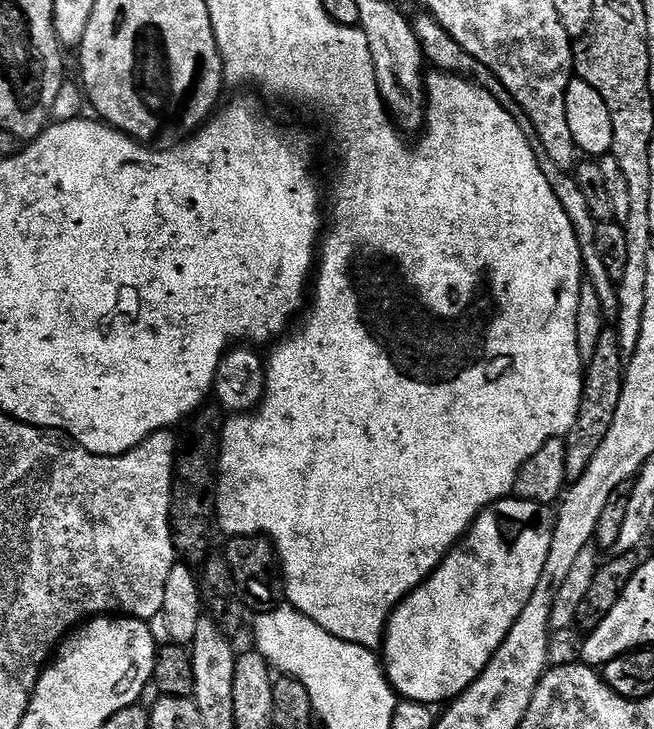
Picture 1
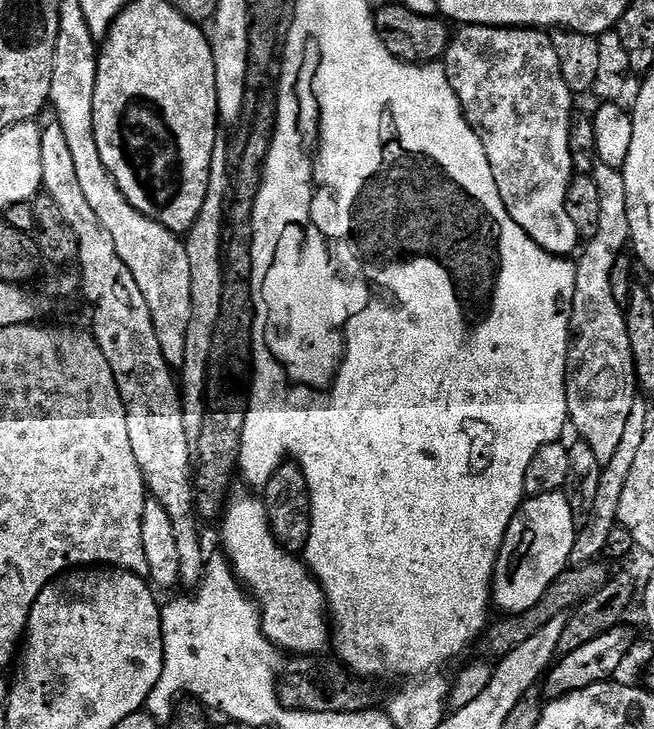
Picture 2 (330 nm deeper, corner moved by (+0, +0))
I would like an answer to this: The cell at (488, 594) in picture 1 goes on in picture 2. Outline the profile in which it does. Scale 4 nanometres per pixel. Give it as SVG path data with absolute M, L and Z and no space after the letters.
M563 491L554 494L542 494L525 499L516 511L516 516L504 535L504 544L500 548L500 556L496 560L496 572L492 576L492 599L495 607L501 608L501 613L515 614L530 610L550 590L550 586L569 567L568 559L574 550L578 531L574 526L574 517L570 510L570 503Z

